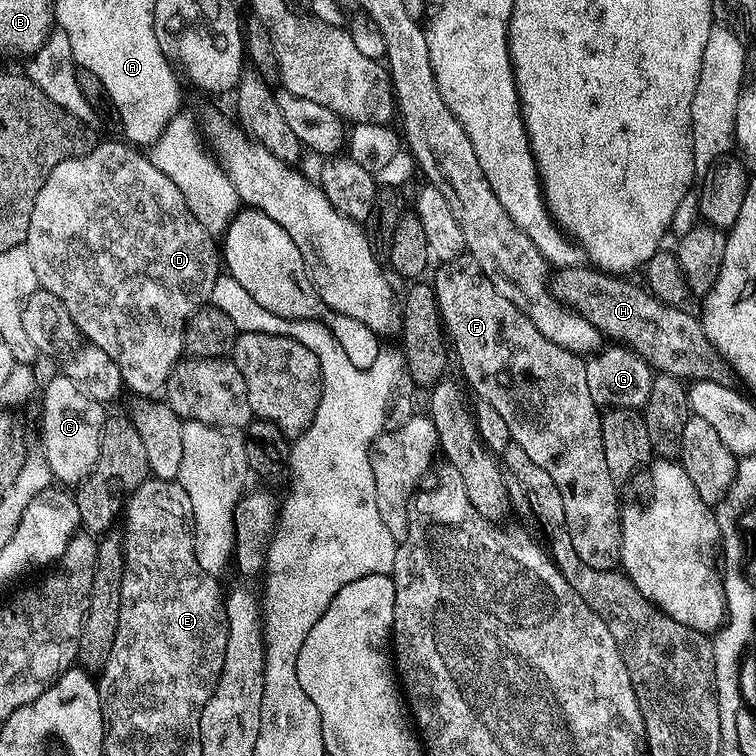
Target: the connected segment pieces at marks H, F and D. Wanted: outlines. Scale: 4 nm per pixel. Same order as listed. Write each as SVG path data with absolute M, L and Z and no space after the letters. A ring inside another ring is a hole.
M595 266L556 268L550 276L554 298L577 312L590 326L600 331L601 337L617 345L630 348L645 360L657 373L672 375L683 382L709 380L727 388L737 383L732 367L717 354L706 338L706 330L699 319L683 307L666 304L652 294L643 283L635 284L632 278L609 274Z
M470 255L450 258L439 265L434 287L440 307L440 318L450 335L454 354L460 358L460 370L468 384L489 404L497 416L506 418L508 435L530 454L554 478L558 494L562 494L562 510L566 510L566 526L570 530L572 553L582 558L585 569L593 568L596 574L610 572L621 567L622 554L622 503L618 485L610 478L610 466L606 466L604 428L600 424L601 409L596 407L590 390L586 387L585 357L575 356L562 346L554 346L550 338L538 331L538 326L494 290L494 282L482 274L482 266Z
M119 142L120 144L104 144L97 143L95 148L90 150L90 154L79 156L78 158L70 158L66 162L58 162L58 166L54 166L54 170L50 170L50 174L42 182L42 190L38 190L38 198L34 198L34 211L30 213L30 230L28 237L25 238L23 245L30 252L31 265L37 275L37 282L43 291L54 294L64 303L66 310L70 310L70 318L74 318L77 333L84 337L89 343L92 343L102 350L106 350L106 354L110 354L110 358L114 358L114 362L118 366L118 370L122 374L125 385L130 389L133 388L136 394L144 398L152 398L157 395L156 391L163 389L167 385L172 368L185 355L184 351L184 327L188 324L188 319L200 308L205 307L209 303L212 291L214 290L214 282L222 275L222 256L218 251L217 241L202 226L202 222L198 222L198 218L194 218L194 214L190 214L190 206L186 206L186 198L182 198L182 190L178 190L178 186L174 186L174 182L170 182L170 178L166 178L166 174L162 174L162 170L158 170L158 166L154 166L151 159L147 155L144 156L143 151L137 150L128 142Z

